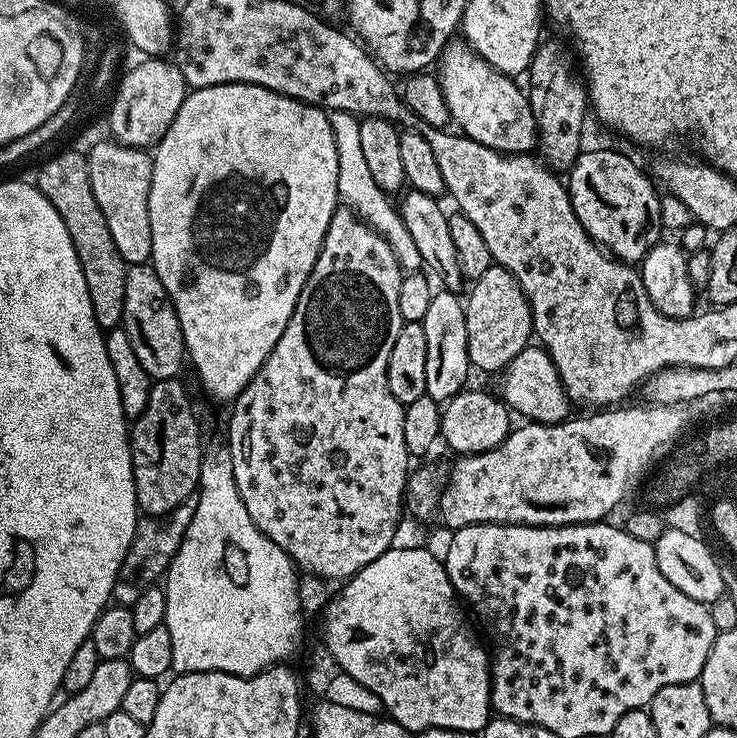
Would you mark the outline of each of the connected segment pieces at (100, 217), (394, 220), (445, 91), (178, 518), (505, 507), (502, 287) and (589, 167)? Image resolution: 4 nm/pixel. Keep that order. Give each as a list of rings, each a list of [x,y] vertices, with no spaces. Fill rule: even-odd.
[[[83,151],[58,153],[53,160],[41,166],[40,173],[34,177],[34,183],[48,199],[50,206],[58,210],[58,218],[66,222],[70,242],[74,242],[74,250],[86,278],[86,290],[90,290],[90,306],[94,306],[94,318],[98,326],[101,330],[121,327],[129,265],[124,263],[122,254],[118,254],[110,226],[106,226],[106,214],[102,214],[102,206],[98,206],[98,198],[94,198],[87,155]]]
[[[336,110],[329,113],[329,120],[331,129],[334,130],[335,148],[338,150],[339,201],[343,204],[343,207],[351,209],[361,221],[370,225],[386,238],[387,244],[394,250],[396,259],[400,262],[403,271],[419,271],[424,263],[414,243],[414,238],[410,237],[410,232],[406,230],[399,209],[393,204],[393,201],[391,204],[389,195],[381,190],[367,168],[367,161],[363,157],[362,146],[360,145],[359,117],[352,113]]]
[[[463,39],[446,45],[438,61],[438,79],[448,115],[455,127],[474,142],[505,154],[528,154],[537,147],[536,119],[523,87],[483,60]]]
[[[198,494],[168,512],[165,516],[141,515],[135,524],[134,538],[127,547],[126,557],[120,560],[119,572],[114,577],[113,601],[123,607],[133,606],[148,587],[155,585],[166,573],[177,554],[182,538],[188,533],[190,522],[198,506]]]
[[[643,404],[644,406],[618,406],[615,408],[604,408],[590,416],[576,416],[561,421],[561,423],[540,423],[529,421],[523,423],[524,426],[511,429],[508,436],[494,450],[476,453],[474,455],[459,455],[456,462],[451,466],[448,474],[448,480],[444,490],[439,494],[434,490],[434,474],[428,468],[420,468],[409,473],[407,490],[405,492],[405,509],[407,513],[418,522],[427,522],[432,519],[436,512],[444,525],[448,526],[451,531],[465,528],[468,525],[478,524],[520,524],[520,525],[538,525],[540,527],[560,527],[570,524],[588,524],[599,523],[607,516],[616,506],[620,505],[642,482],[646,471],[658,459],[664,457],[681,438],[685,432],[690,416],[688,408],[685,405],[660,405],[660,404]]]
[[[493,262],[482,278],[471,281],[470,287],[464,300],[468,362],[473,369],[496,374],[533,339],[532,308],[514,274],[498,263]]]
[[[608,146],[593,152],[581,151],[566,176],[572,209],[588,237],[625,264],[643,261],[648,251],[662,240],[661,193],[656,192],[657,185],[649,173],[648,176],[630,157]]]

